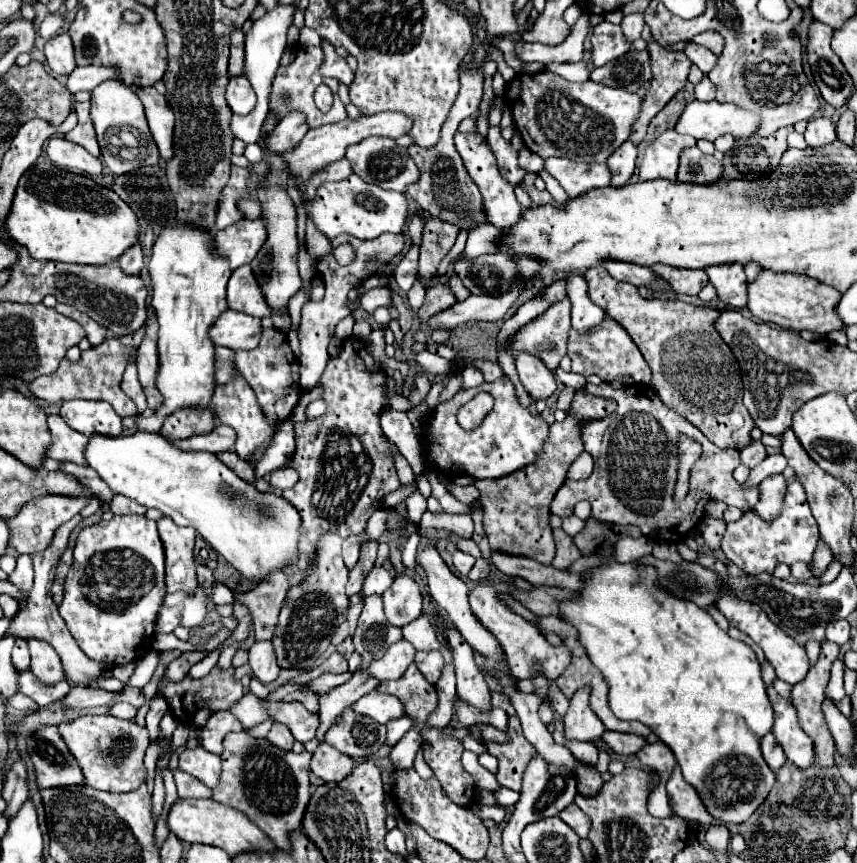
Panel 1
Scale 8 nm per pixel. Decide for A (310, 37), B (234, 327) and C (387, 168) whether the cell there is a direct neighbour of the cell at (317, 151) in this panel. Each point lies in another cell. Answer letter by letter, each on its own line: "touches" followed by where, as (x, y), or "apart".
A: touches (329, 123)
B: apart
C: touches (366, 138)

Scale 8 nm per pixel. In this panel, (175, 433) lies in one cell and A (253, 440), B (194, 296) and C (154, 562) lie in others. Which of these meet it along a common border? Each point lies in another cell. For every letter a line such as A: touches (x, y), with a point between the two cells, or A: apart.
A: touches (214, 414)
B: touches (182, 409)
C: apart

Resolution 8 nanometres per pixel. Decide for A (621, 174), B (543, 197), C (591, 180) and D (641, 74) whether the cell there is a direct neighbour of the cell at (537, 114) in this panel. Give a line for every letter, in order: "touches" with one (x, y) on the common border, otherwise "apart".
A: touches (616, 150)
B: apart
C: touches (575, 159)
D: touches (612, 86)

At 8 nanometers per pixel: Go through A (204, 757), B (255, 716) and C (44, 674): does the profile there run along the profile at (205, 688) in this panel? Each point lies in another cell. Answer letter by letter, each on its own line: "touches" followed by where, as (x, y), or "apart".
A: apart
B: touches (237, 702)
C: apart

